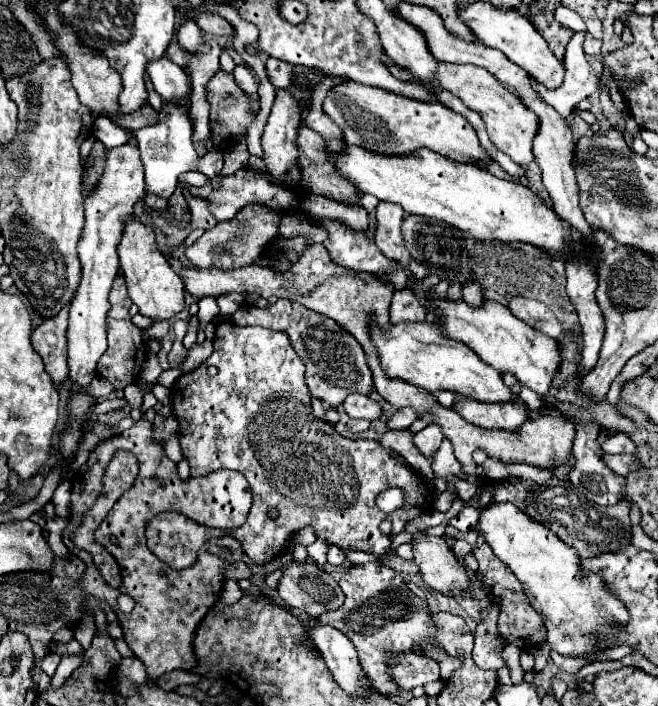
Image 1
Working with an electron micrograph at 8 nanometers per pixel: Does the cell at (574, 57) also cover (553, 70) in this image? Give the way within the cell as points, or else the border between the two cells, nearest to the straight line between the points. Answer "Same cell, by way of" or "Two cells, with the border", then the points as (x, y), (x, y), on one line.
Two cells, with the border (533, 79), (541, 82), (550, 90), (557, 90), (565, 78), (563, 59)

